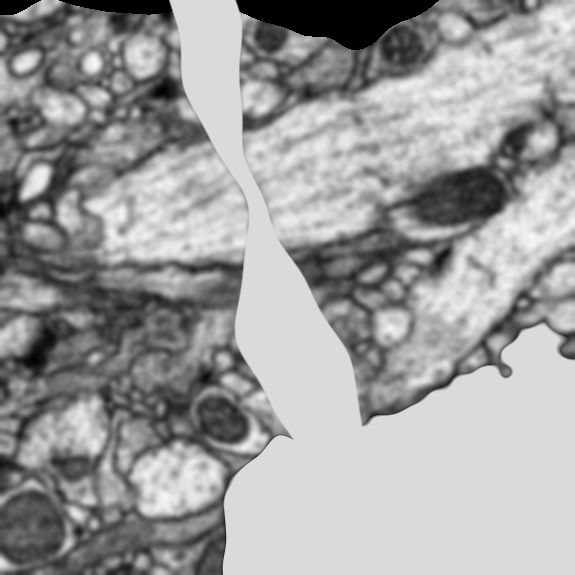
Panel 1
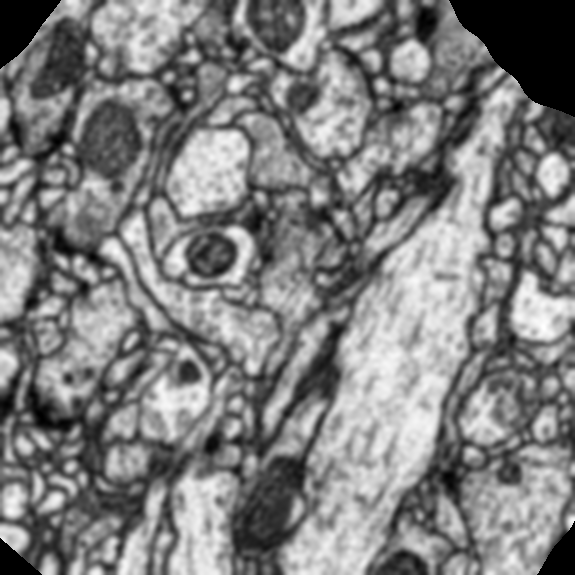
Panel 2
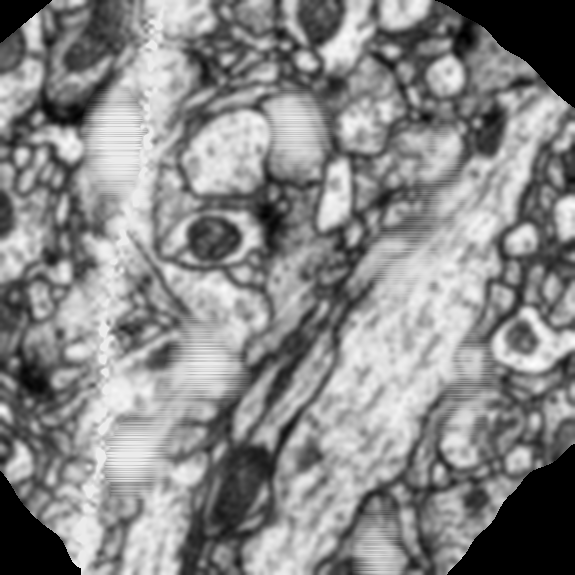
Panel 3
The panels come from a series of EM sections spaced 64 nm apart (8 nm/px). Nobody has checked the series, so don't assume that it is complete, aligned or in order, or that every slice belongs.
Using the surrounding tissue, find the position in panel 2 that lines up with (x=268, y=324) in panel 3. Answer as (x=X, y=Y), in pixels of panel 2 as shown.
(x=275, y=335)

